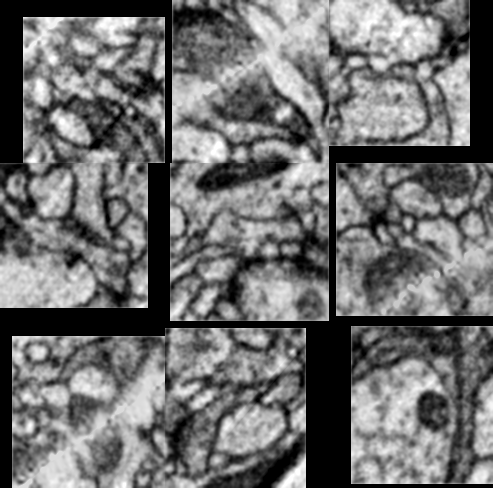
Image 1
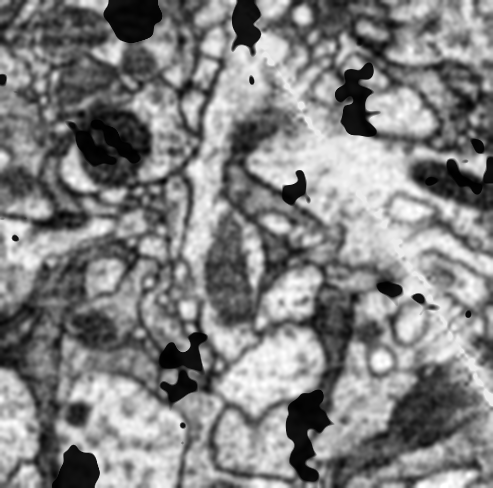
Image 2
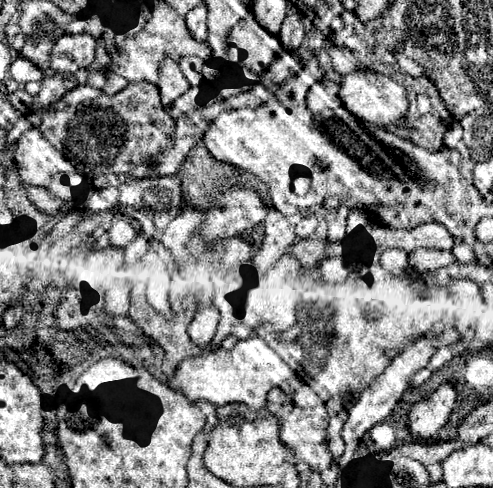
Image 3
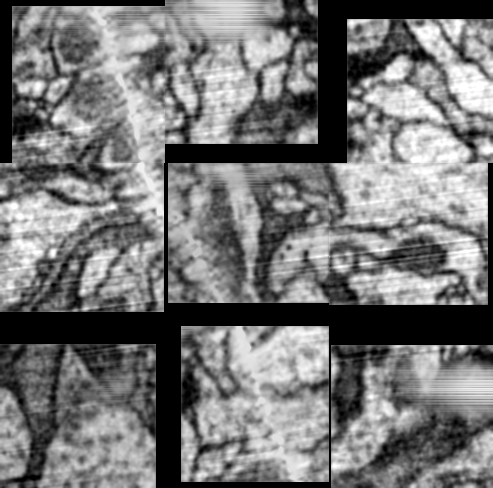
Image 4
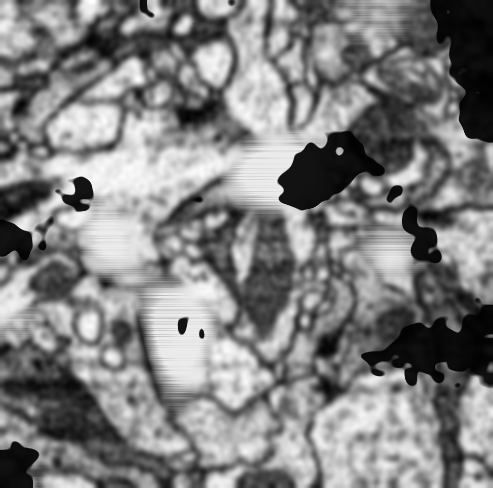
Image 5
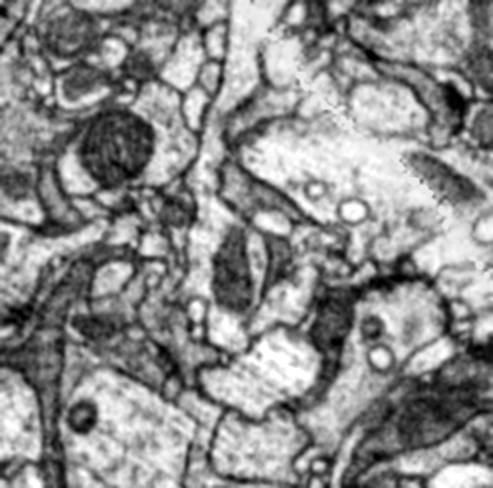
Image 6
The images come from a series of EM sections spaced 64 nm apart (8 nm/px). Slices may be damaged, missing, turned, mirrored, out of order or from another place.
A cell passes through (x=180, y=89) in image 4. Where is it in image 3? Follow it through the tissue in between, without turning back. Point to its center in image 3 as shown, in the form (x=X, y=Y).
(x=172, y=84)

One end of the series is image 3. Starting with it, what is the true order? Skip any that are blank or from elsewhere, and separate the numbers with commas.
3, 1, 6, 2, 5, 4

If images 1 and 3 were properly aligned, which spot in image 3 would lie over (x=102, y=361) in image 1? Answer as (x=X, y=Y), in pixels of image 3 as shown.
(x=234, y=190)

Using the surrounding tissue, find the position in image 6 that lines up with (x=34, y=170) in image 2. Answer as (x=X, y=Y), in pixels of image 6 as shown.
(x=38, y=171)

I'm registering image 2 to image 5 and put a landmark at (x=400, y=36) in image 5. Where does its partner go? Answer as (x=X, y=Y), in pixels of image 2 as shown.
(x=96, y=43)

